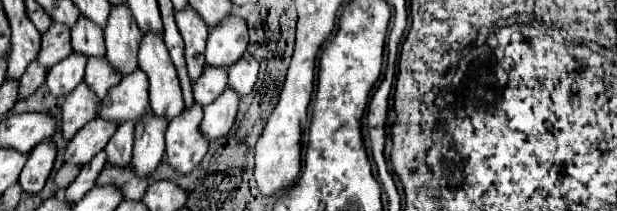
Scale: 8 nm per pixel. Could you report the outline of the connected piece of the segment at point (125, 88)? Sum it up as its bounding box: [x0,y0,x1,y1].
[99,70,149,124]

